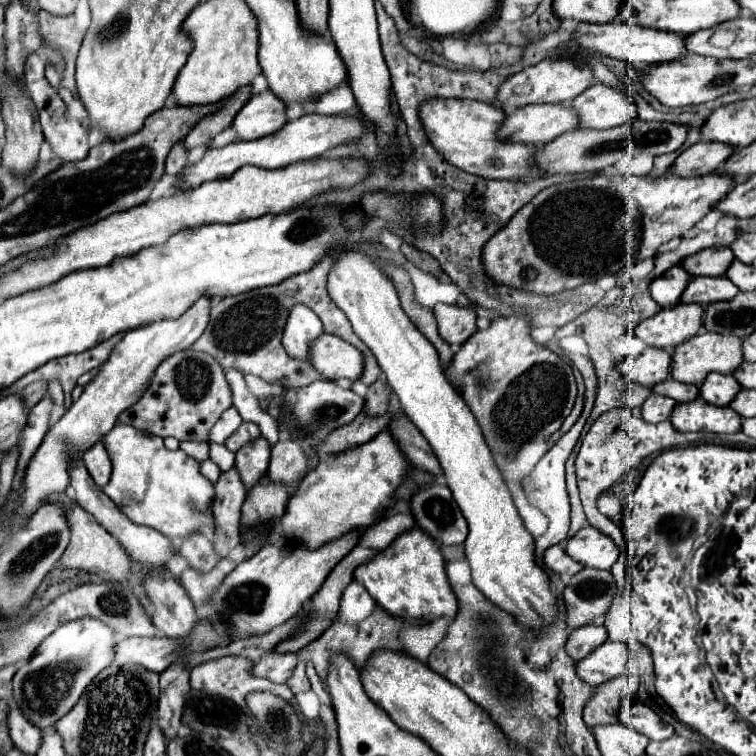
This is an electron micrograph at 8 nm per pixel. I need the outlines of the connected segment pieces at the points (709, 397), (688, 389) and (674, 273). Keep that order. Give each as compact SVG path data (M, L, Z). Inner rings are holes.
M713 372L701 386L701 398L715 406L729 406L741 390L743 386L739 386L739 382L731 374Z
M665 380L659 386L653 386L657 394L667 394L669 398L675 398L677 402L691 402L699 396L699 388L695 384L683 384L677 380Z
M673 266L651 282L649 292L653 300L659 302L663 308L673 308L681 302L681 294L685 292L689 280L691 276L681 266Z

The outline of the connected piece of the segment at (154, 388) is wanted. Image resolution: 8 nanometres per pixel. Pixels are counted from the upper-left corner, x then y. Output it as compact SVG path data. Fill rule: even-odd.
M187 348L165 358L159 364L151 386L145 390L139 402L119 414L117 422L161 438L175 436L177 440L209 442L209 430L231 406L231 388L219 362L211 354Z

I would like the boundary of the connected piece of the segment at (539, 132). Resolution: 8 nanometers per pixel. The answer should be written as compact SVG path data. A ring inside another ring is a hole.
M527 104L517 108L499 130L501 138L519 140L527 144L551 142L559 134L577 128L579 116L569 104Z

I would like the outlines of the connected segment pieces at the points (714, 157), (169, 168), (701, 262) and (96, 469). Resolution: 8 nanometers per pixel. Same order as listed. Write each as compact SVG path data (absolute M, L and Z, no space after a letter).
M697 142L689 146L673 164L677 176L703 176L715 172L731 154L733 146L725 142Z
M175 144L173 150L169 152L167 156L167 164L165 164L165 174L171 174L171 176L177 176L183 166L185 166L185 158L187 158L187 150L183 150L183 144Z
M713 246L691 254L683 260L683 268L691 276L725 276L727 268L733 262L733 252L727 246Z
M97 442L93 448L89 448L85 452L83 458L85 458L85 468L89 470L95 484L99 488L103 488L109 482L109 476L111 476L111 458L109 458L105 444Z

